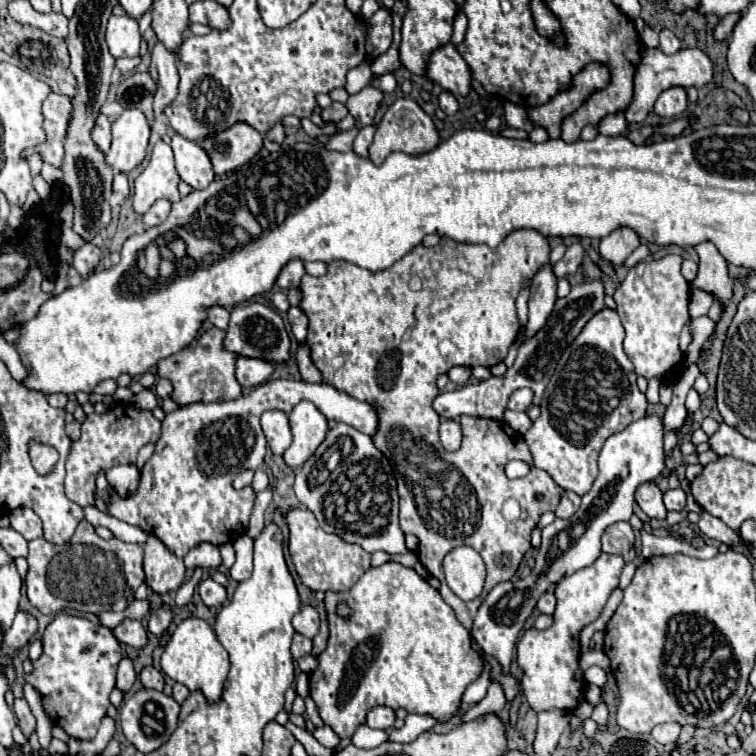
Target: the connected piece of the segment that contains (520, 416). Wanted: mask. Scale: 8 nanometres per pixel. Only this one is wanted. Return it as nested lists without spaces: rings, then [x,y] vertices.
[[[504,410],[504,414],[502,414],[502,420],[508,424],[508,426],[512,426],[512,430],[516,430],[518,434],[524,434],[528,428],[530,428],[530,418],[526,416],[526,412],[514,412],[514,410]]]

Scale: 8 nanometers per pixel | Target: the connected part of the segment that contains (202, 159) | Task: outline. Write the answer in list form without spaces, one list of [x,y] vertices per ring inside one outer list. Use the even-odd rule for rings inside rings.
[[[174,134],[172,150],[176,160],[176,172],[180,174],[180,178],[194,190],[208,188],[208,184],[214,180],[214,170],[208,154],[204,154],[204,148],[196,142],[190,142]]]

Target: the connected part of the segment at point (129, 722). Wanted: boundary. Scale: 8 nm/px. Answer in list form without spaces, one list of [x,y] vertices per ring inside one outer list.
[[[142,688],[120,706],[122,732],[128,738],[128,742],[132,742],[142,754],[150,754],[158,750],[164,742],[168,742],[168,738],[176,730],[178,712],[180,712],[180,704],[174,698],[166,696],[164,692]]]

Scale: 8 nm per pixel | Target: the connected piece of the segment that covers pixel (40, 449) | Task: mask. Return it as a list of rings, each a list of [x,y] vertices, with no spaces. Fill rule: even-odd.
[[[32,442],[30,444],[30,458],[32,458],[32,466],[36,468],[36,472],[40,476],[50,474],[52,466],[58,462],[58,452],[50,446]]]

